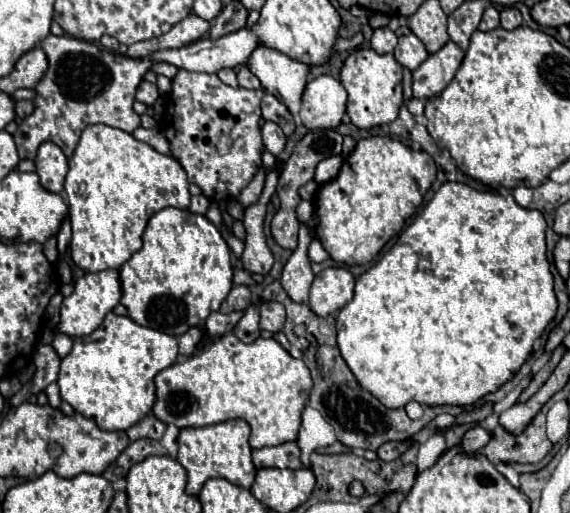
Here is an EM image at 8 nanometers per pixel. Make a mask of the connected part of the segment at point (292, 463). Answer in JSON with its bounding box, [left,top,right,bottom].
[253,441,301,469]

